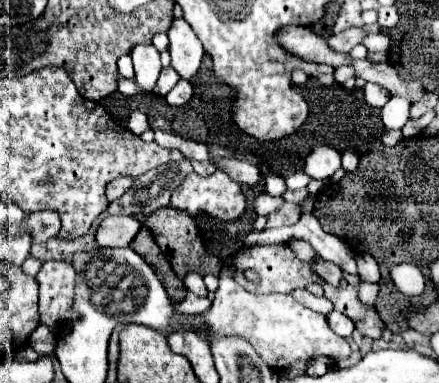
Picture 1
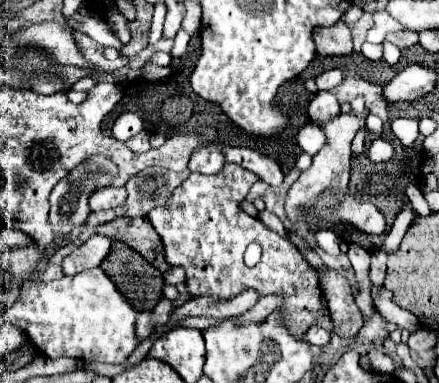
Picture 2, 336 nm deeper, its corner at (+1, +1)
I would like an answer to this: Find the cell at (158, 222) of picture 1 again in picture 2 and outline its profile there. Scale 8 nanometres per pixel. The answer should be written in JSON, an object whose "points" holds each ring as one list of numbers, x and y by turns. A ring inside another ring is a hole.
{"points":[[117,217,109,223,99,225,95,229,95,233,105,235,109,239,117,239,117,241,129,245,131,249,141,253,159,271,171,269,165,263,165,257,163,257,163,243,159,241,159,235,155,233,153,225,145,217,139,217,139,219]]}

